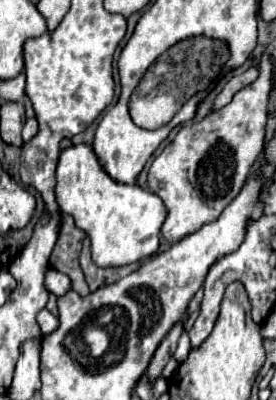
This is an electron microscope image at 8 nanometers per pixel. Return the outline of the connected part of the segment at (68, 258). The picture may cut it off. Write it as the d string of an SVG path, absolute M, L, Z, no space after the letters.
M59 213L61 217L61 229L57 239L57 249L49 257L49 267L65 273L71 279L73 291L77 291L81 297L89 295L89 287L85 283L83 271L79 269L79 253L83 247L85 231L77 229L73 223L73 217L67 213Z

